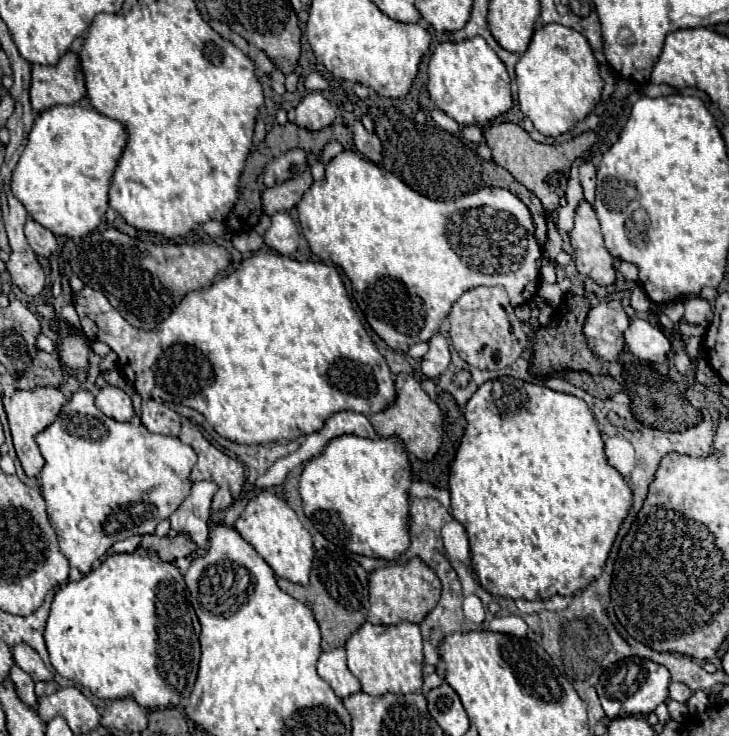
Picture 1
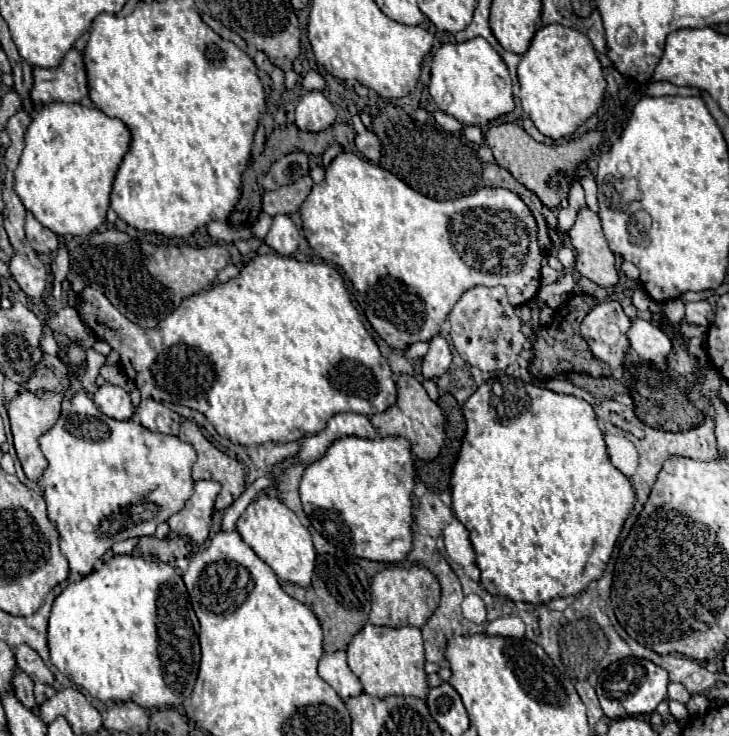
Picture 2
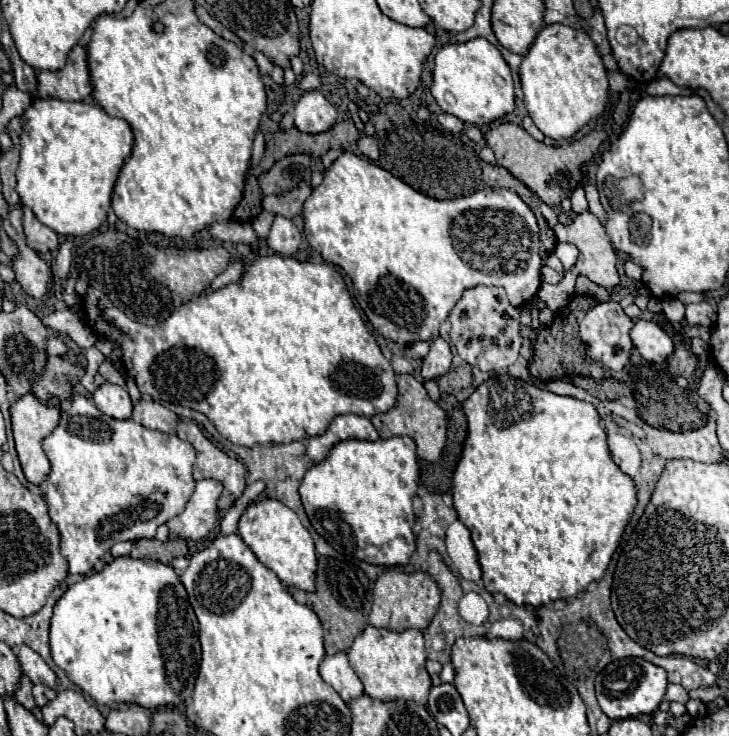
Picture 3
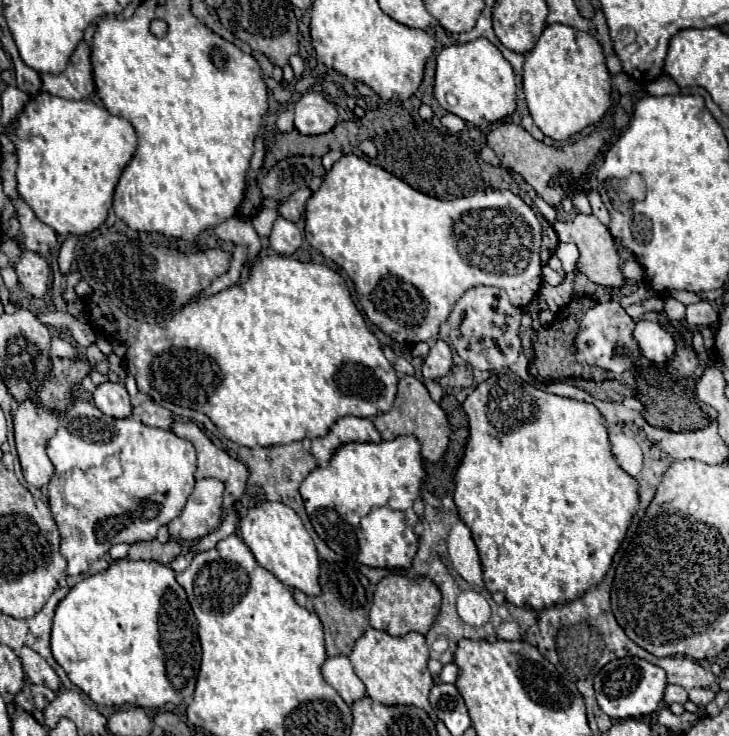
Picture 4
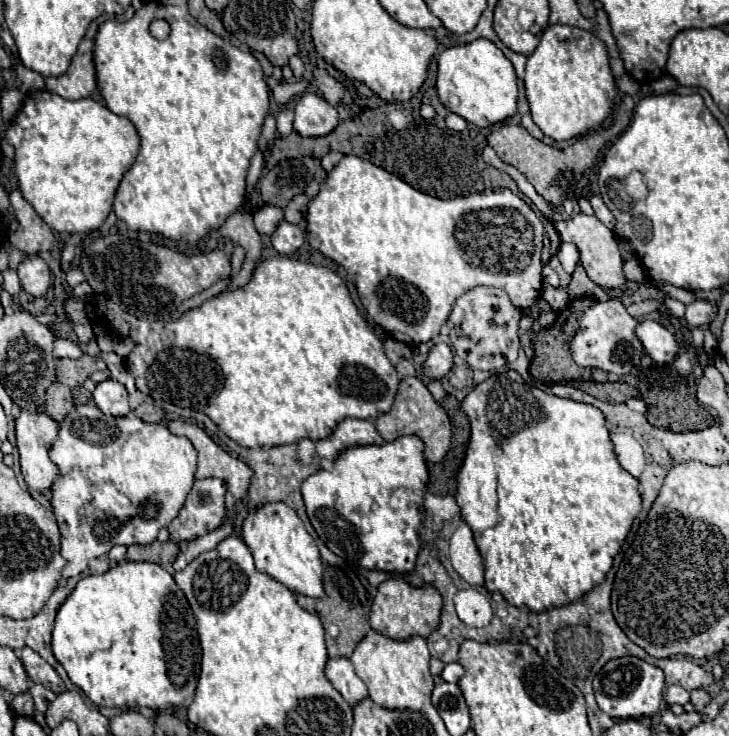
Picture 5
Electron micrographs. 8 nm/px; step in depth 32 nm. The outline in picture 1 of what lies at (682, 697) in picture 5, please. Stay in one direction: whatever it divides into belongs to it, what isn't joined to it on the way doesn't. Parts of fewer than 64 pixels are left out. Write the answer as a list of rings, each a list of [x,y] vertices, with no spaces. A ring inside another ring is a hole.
[[[672,682],[670,684],[670,698],[678,700],[678,702],[688,702],[688,698],[692,696],[692,690],[686,684],[680,682]]]

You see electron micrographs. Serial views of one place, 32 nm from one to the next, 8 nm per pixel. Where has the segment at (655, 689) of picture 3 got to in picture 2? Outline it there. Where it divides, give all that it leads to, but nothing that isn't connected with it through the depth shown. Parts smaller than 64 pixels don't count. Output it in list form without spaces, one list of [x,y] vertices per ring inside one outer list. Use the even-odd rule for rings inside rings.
[[[624,658],[610,664],[598,678],[596,694],[604,714],[612,720],[636,716],[636,714],[652,714],[660,702],[668,698],[668,672],[662,666],[656,666],[644,658]]]

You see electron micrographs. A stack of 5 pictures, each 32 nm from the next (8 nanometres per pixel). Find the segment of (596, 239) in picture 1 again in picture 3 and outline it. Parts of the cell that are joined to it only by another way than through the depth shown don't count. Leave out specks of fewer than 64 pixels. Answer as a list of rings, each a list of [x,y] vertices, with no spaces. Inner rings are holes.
[[[580,212],[580,214],[574,218],[574,222],[572,222],[570,226],[558,224],[558,226],[554,228],[554,232],[556,232],[556,236],[558,236],[560,242],[572,242],[572,244],[578,248],[580,256],[578,256],[578,262],[576,262],[576,266],[574,266],[574,272],[576,272],[576,274],[586,276],[586,278],[590,278],[594,284],[604,286],[604,288],[612,288],[612,286],[616,286],[616,284],[620,282],[618,270],[616,270],[616,252],[614,252],[614,248],[610,246],[610,240],[608,240],[608,236],[606,236],[606,232],[604,232],[602,222],[600,222],[592,212]]]

